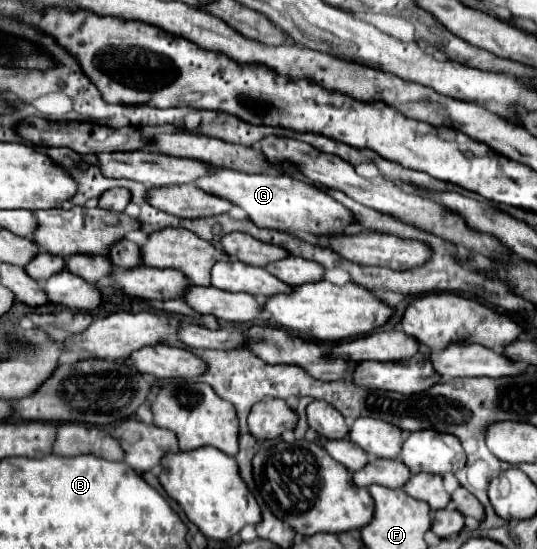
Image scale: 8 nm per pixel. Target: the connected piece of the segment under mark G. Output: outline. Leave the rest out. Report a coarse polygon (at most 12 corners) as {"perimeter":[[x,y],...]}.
{"perimeter":[[209,167],[195,185],[255,225],[341,233],[351,211],[305,179]]}

